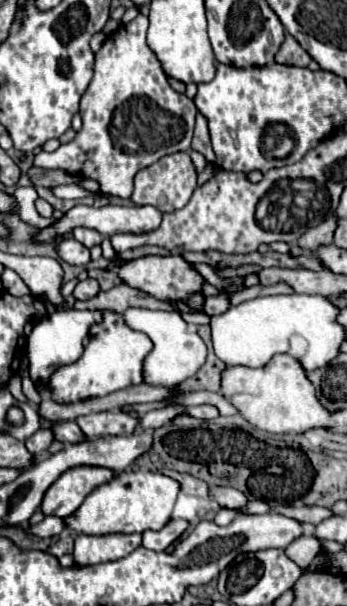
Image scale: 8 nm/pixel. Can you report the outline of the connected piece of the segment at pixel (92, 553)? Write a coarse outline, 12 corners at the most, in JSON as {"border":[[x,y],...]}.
{"border":[[80,534],[74,562],[120,560],[142,544],[140,534]]}

